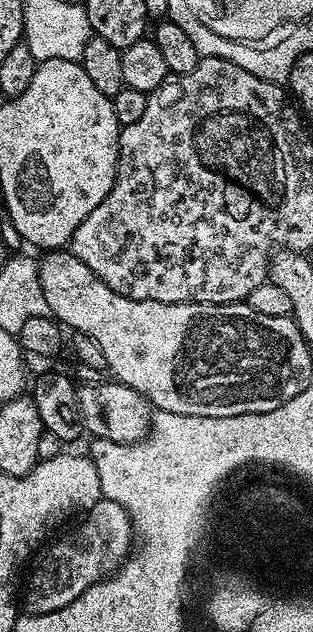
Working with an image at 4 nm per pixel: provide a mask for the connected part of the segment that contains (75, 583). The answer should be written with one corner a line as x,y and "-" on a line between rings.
100,498
88,508
83,520
68,536
63,536
43,556
43,561
31,572
27,589
22,589
21,604
30,615
49,614
61,610
76,600
89,586
119,571
132,551
133,529
131,516
112,500

